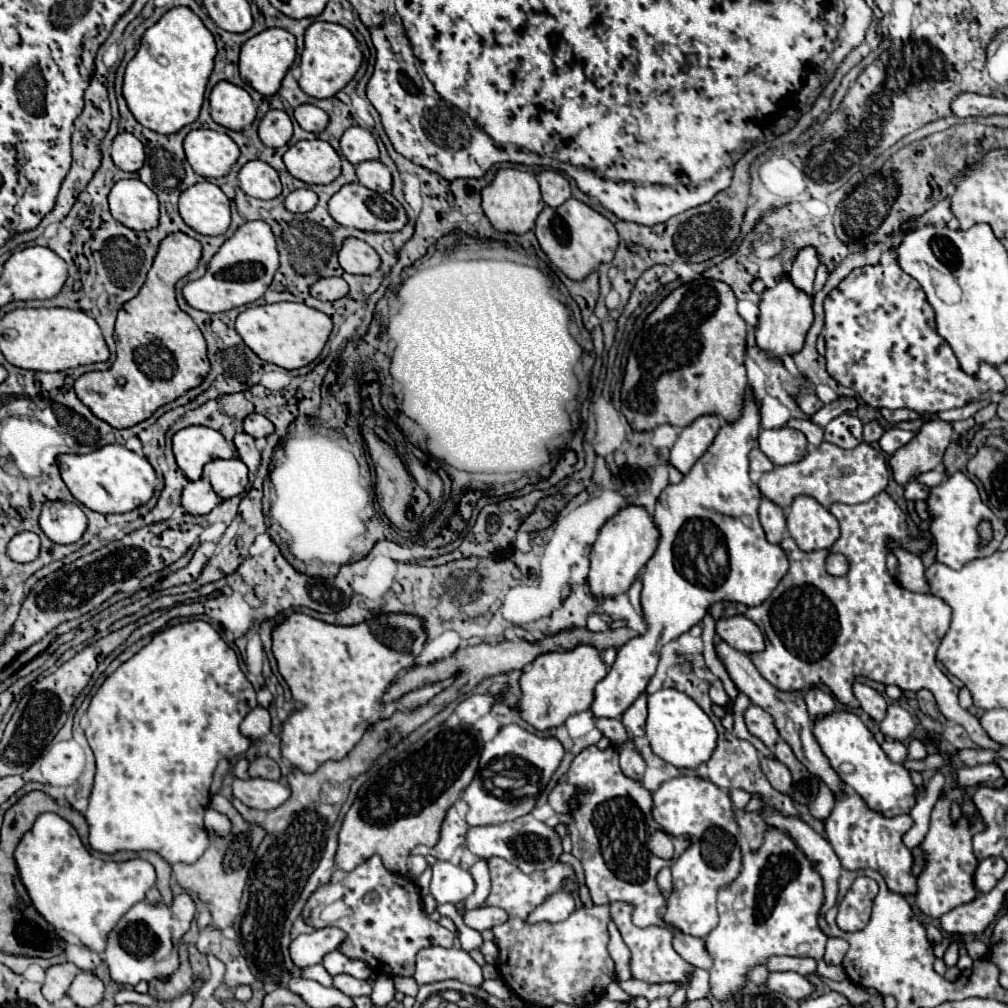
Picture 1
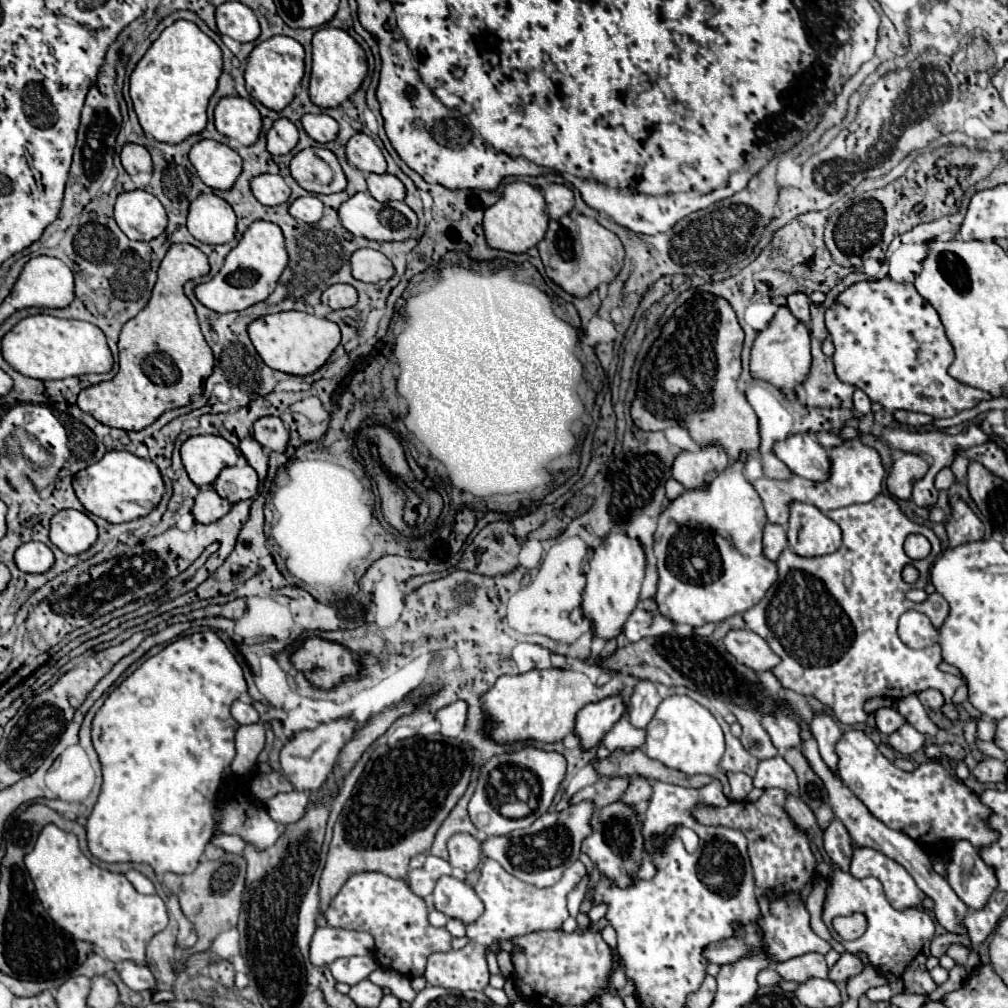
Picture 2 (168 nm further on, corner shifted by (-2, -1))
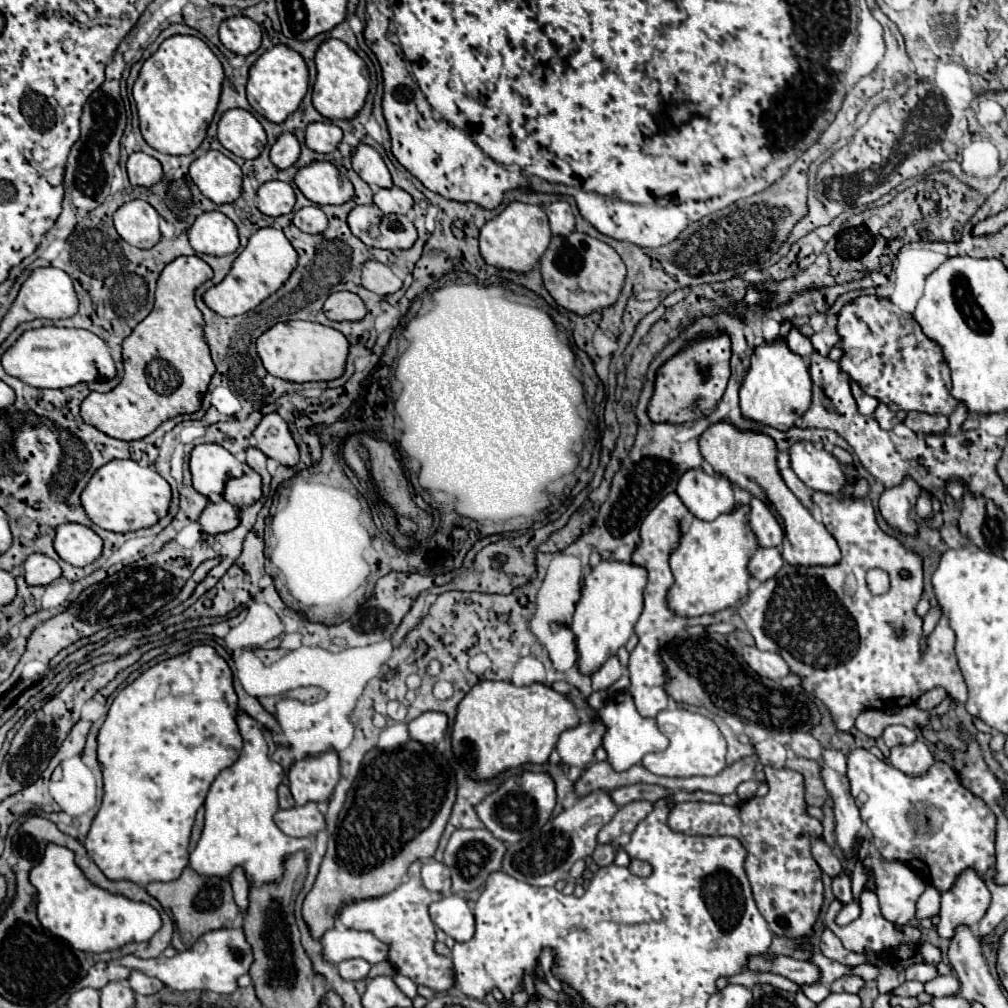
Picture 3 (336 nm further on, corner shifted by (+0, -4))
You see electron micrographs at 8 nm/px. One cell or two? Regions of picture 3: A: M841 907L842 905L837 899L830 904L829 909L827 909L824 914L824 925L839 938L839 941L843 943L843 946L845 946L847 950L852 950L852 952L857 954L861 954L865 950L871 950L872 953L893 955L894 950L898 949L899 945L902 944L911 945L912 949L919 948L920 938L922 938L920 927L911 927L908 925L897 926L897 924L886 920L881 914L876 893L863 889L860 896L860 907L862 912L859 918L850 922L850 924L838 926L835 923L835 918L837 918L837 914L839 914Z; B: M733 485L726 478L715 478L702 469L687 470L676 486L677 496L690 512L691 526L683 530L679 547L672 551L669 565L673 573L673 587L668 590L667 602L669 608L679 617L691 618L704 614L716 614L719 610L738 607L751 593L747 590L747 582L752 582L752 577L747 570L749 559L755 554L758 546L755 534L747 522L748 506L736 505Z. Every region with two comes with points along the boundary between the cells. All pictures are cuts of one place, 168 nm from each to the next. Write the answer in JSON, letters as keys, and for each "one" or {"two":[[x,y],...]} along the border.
{"A":"one","B":{"two":[[736,505],[731,512],[722,513],[710,521],[691,517]]}}

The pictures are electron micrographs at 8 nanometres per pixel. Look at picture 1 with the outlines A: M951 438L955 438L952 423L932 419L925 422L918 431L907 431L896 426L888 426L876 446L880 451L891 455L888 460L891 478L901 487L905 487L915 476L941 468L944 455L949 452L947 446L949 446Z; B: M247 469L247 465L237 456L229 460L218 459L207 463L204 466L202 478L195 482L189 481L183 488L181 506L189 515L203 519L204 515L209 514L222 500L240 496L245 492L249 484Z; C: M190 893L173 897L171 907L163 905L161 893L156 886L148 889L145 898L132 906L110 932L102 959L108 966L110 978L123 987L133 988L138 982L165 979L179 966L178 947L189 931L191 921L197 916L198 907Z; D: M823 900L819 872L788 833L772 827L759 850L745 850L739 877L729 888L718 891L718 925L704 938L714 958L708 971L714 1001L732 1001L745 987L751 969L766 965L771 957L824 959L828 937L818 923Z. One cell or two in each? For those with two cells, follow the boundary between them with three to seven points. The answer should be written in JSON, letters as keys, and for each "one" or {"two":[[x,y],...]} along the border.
{"A":{"two":[[916,431],[907,443],[899,447],[891,455]]},"B":{"two":[[202,477],[208,481],[212,490],[221,501]]},"C":"one","D":"one"}

